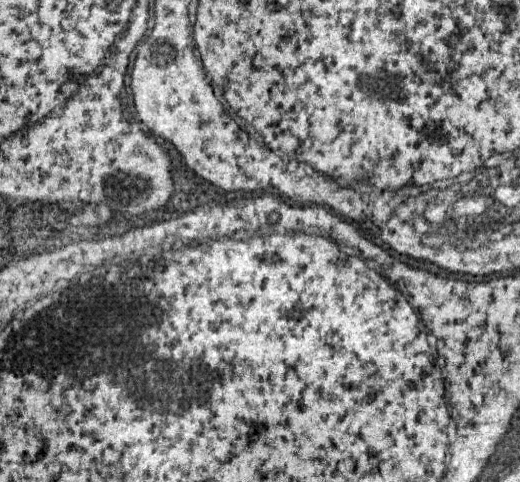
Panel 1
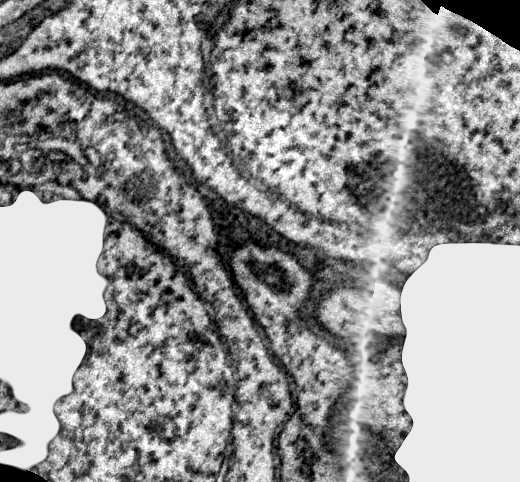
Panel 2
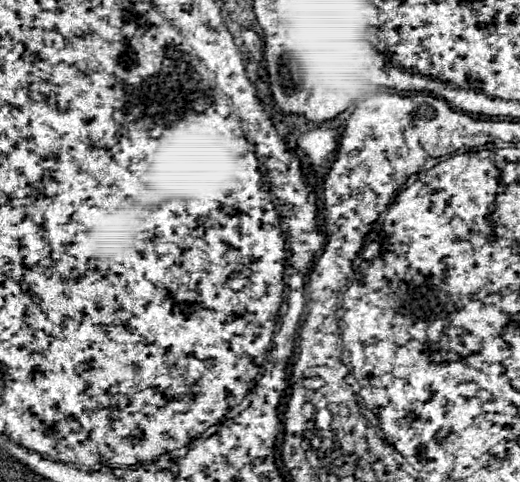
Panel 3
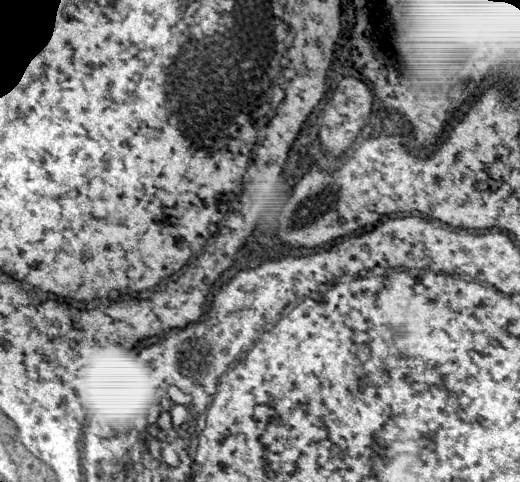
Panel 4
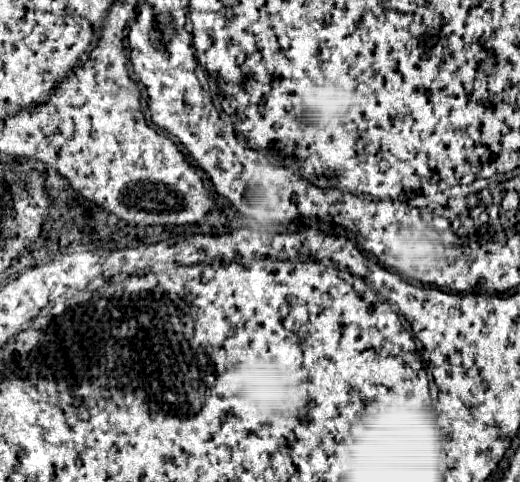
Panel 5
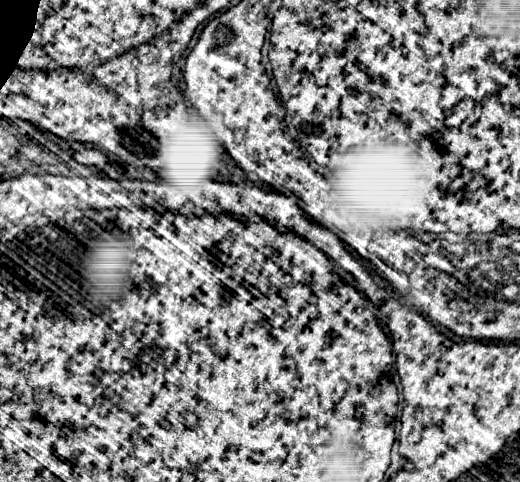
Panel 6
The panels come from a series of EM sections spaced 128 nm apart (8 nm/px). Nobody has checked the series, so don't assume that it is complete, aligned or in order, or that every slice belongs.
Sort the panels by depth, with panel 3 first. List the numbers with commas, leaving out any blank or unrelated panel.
3, 6, 1, 5, 4, 2

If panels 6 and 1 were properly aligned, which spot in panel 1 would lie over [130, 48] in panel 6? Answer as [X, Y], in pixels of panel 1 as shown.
[75, 100]

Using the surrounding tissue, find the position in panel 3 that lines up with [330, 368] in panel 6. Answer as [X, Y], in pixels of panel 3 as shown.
[182, 363]

